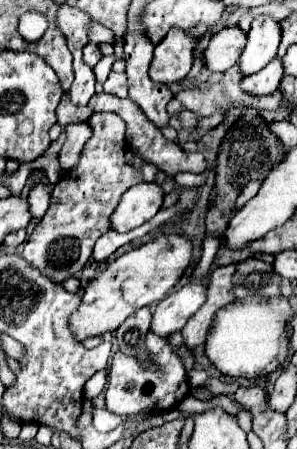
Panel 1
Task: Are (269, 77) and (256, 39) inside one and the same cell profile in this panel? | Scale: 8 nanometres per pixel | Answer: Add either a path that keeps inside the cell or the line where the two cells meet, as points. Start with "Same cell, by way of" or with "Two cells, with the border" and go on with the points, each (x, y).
Two cells, with the border (243, 77), (256, 75), (258, 72), (260, 72), (260, 70), (263, 70), (265, 67), (268, 67), (268, 64), (271, 64), (277, 57)

